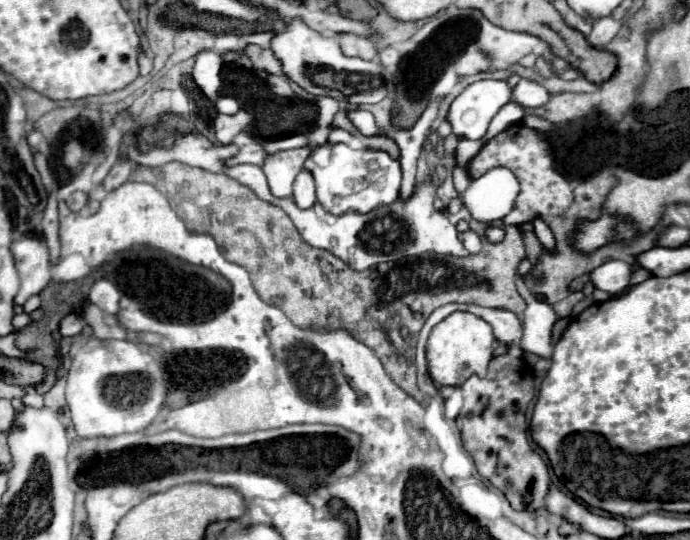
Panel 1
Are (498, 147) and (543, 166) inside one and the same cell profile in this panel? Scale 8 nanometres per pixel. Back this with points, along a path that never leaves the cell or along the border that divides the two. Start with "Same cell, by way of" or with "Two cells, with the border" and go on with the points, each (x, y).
Same cell, by way of (519, 153), (525, 164)

